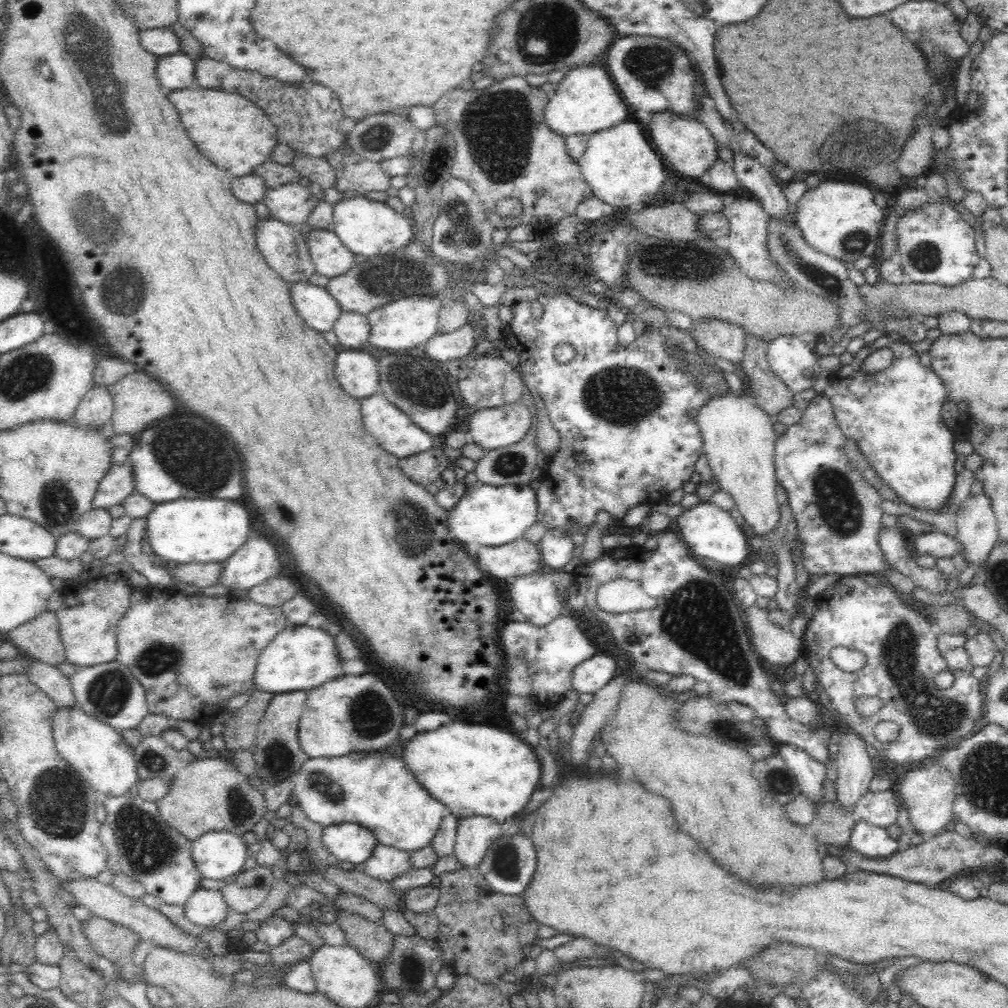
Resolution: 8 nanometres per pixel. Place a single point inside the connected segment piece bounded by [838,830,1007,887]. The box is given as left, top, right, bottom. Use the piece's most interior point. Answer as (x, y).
(948, 853)

